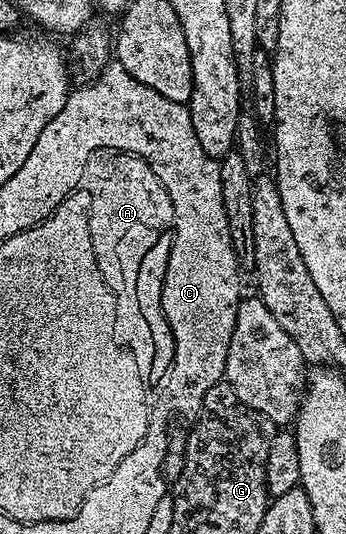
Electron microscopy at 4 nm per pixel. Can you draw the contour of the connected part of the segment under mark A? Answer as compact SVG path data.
M101 148L96 150L88 158L88 166L84 177L84 187L88 190L88 194L92 198L92 206L90 207L90 233L92 234L92 250L96 256L112 256L112 246L118 248L130 248L136 246L136 250L146 250L152 242L158 230L174 230L174 207L172 206L172 198L168 198L168 190L164 190L164 186L160 182L160 178L156 178L156 174L146 163L138 156L134 156L130 152L120 152L117 148Z

